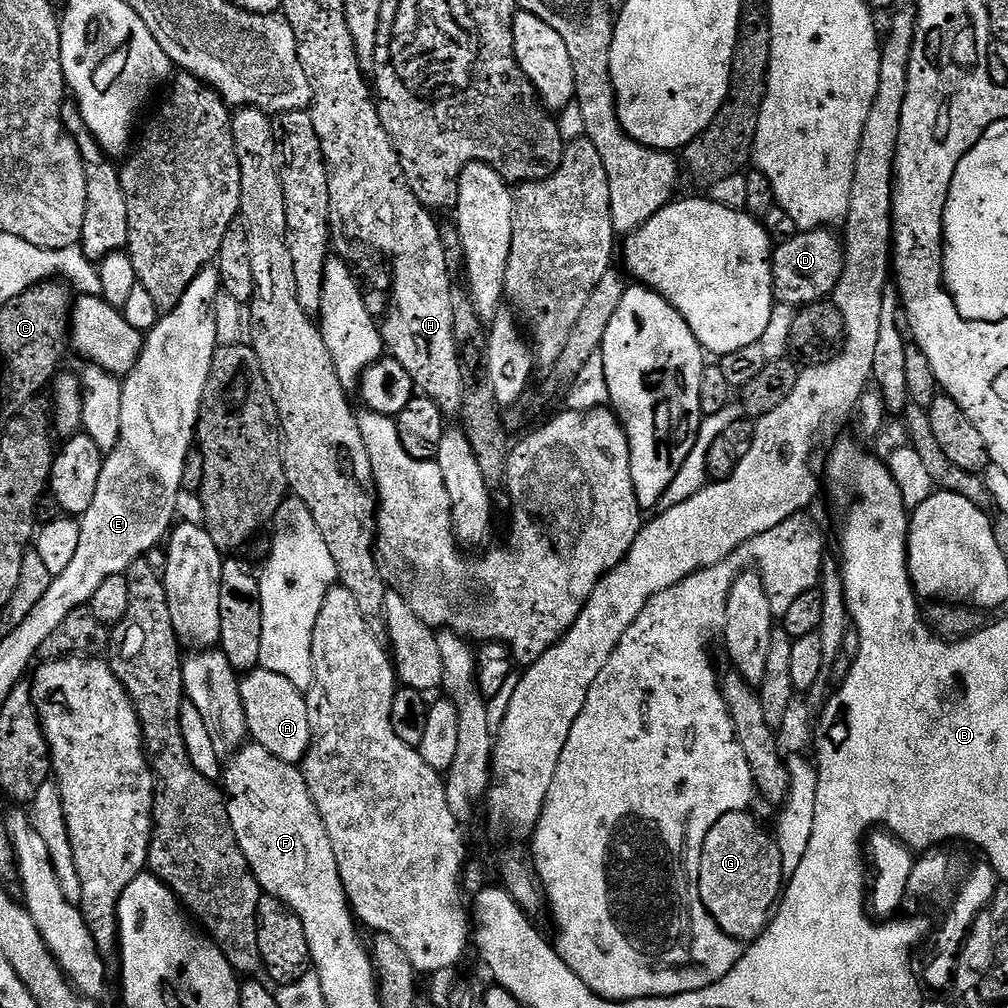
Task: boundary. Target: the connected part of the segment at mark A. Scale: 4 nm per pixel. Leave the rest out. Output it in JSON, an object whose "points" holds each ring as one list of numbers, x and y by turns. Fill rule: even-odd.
{"points":[[257,666,243,677,240,693,248,719,260,731,259,743,288,764,299,765,314,743,312,712,305,693,290,678,272,672,267,666]]}

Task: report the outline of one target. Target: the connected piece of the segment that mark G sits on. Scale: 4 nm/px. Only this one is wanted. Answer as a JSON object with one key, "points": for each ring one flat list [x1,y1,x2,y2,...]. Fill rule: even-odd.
{"points":[[751,811,731,812,722,818,710,830,704,847,704,861,700,871,700,887,704,889,704,902,720,927,741,942,751,942,762,935,786,891,786,857,780,849,780,842,772,832,768,833,754,817]]}

